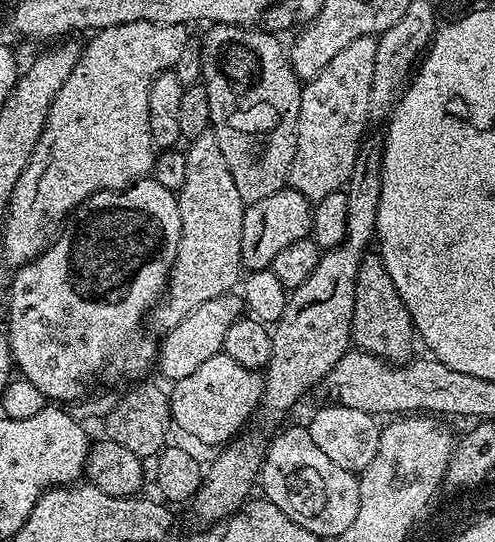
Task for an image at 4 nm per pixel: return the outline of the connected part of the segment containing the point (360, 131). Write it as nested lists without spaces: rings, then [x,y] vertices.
[[[365,36],[364,38],[356,38],[352,42],[348,42],[348,46],[344,46],[344,50],[340,50],[340,54],[336,54],[336,58],[332,58],[332,62],[328,62],[328,66],[324,66],[324,70],[320,70],[320,74],[316,74],[316,78],[309,81],[303,87],[302,101],[300,102],[300,114],[298,115],[298,137],[296,138],[296,154],[292,158],[292,166],[290,167],[289,187],[295,188],[300,194],[306,196],[307,200],[317,202],[320,198],[328,198],[328,194],[343,191],[346,187],[346,179],[352,174],[352,166],[356,162],[356,154],[361,146],[364,137],[367,135],[368,129],[366,124],[370,120],[370,95],[372,94],[372,66],[376,66],[376,46],[377,39],[373,36]]]

